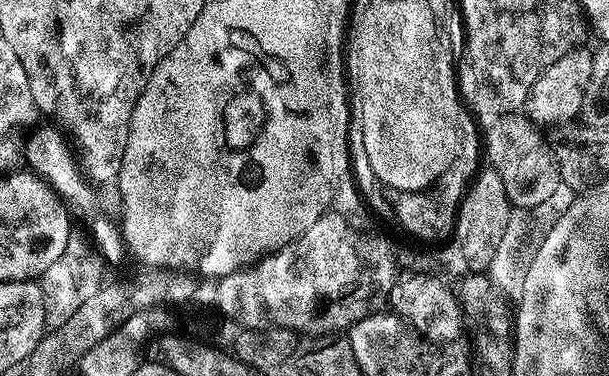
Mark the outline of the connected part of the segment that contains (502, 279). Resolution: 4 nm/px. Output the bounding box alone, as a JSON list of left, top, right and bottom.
[486,181,577,301]

